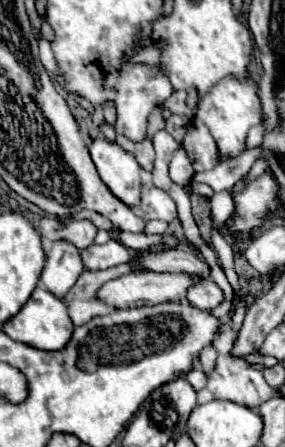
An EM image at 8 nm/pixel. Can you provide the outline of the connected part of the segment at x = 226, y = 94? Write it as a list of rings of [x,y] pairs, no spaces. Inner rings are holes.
[[[226,76],[226,78],[222,78],[208,94],[204,94],[200,98],[198,112],[196,112],[194,118],[208,126],[210,134],[216,140],[220,160],[238,158],[246,150],[248,130],[254,124],[262,122],[262,104],[260,104],[260,98],[258,98],[256,82],[250,76],[244,76],[244,78]]]

